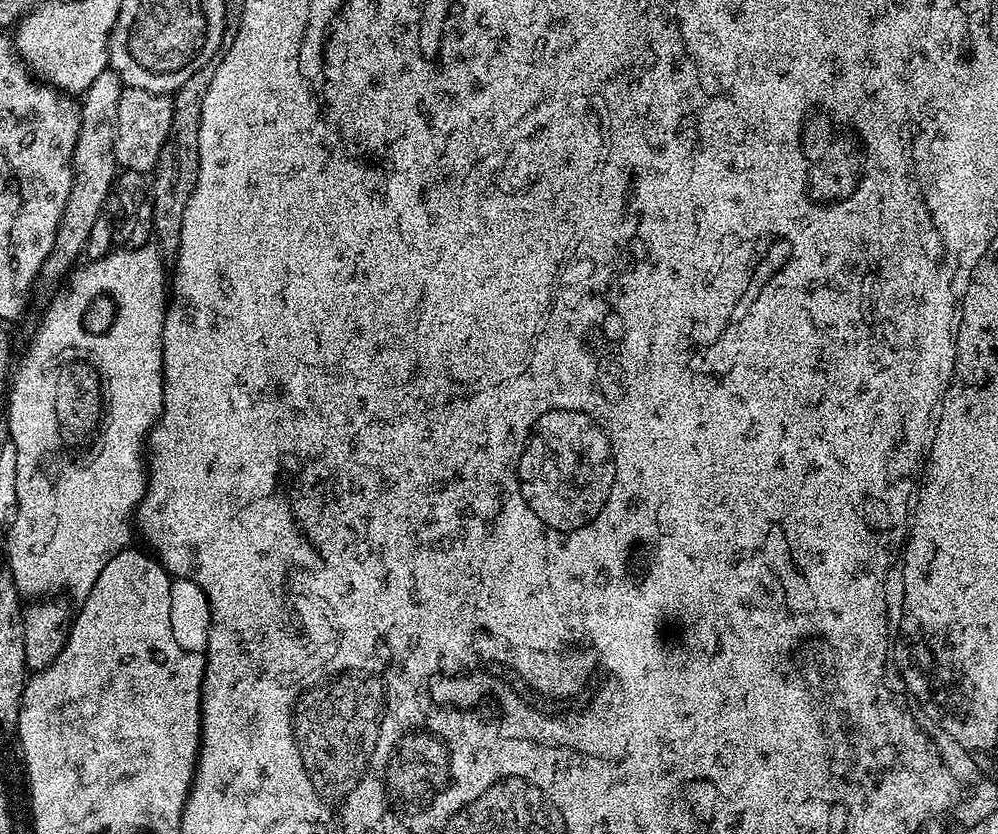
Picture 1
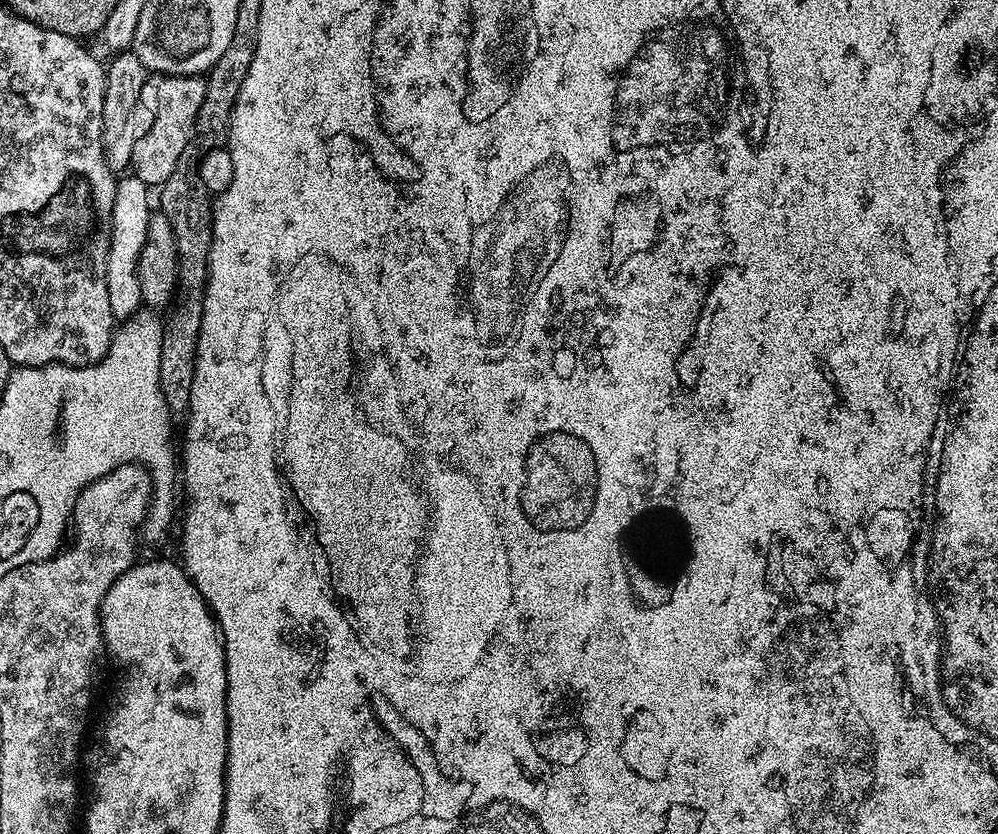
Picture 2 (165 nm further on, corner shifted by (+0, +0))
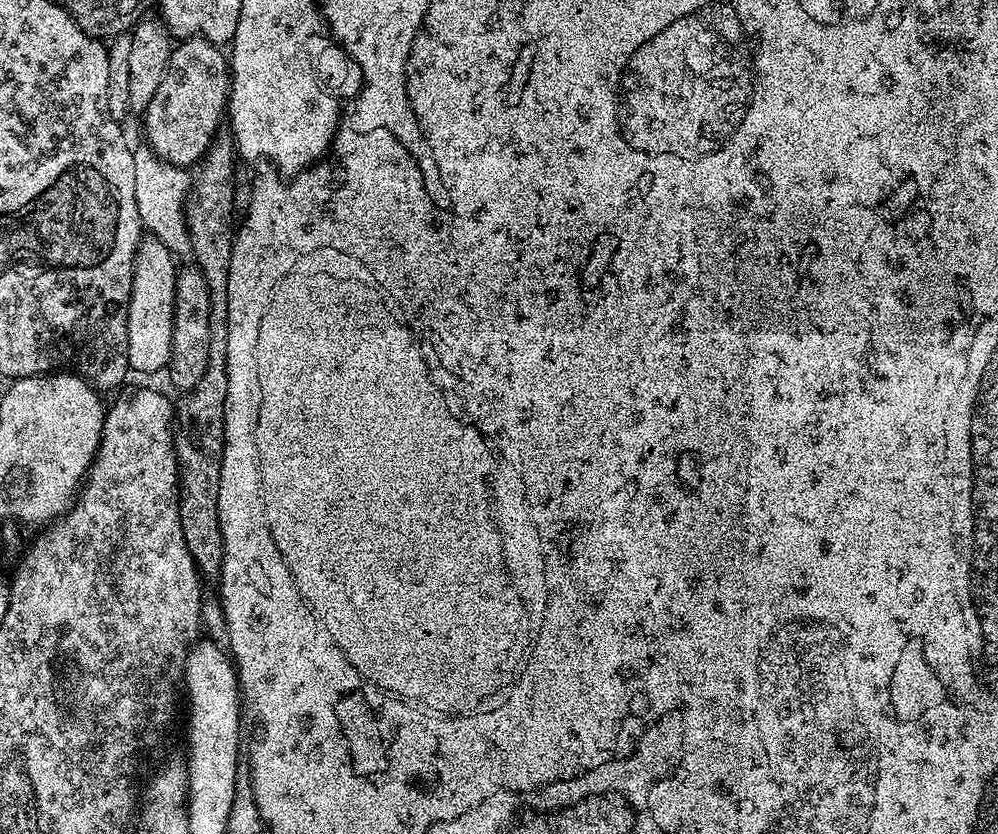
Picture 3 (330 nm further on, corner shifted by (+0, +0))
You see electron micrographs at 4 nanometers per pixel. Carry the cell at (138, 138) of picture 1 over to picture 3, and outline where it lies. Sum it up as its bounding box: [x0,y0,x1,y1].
[142,36,230,168]

